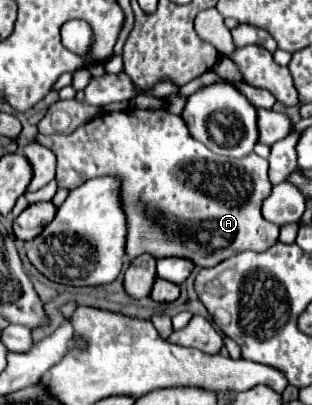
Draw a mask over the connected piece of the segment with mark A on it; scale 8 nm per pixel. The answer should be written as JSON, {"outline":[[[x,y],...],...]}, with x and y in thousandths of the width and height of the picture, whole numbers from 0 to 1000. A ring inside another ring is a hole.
{"outline":[[[407,267],[388,277],[330,281],[234,331],[125,331],[125,356],[144,356],[183,380],[183,449],[189,464],[234,469],[272,444],[311,435],[381,435],[394,449],[394,509],[407,523],[407,632],[433,637],[484,622],[497,637],[587,632],[644,662],[676,662],[721,637],[785,617],[843,622],[894,588],[894,558],[837,533],[837,499],[869,479],[856,435],[862,405],[824,380],[766,395],[702,395],[651,356],[612,341],[587,291],[529,272],[446,272]]]}

